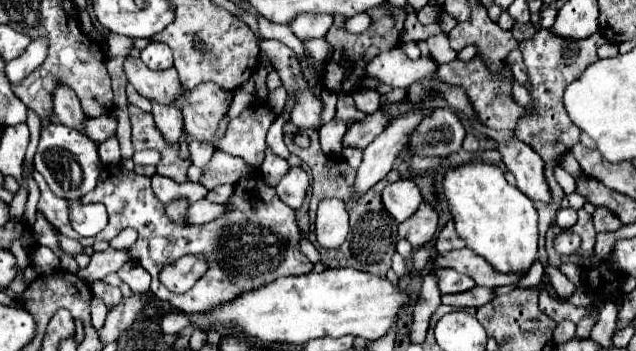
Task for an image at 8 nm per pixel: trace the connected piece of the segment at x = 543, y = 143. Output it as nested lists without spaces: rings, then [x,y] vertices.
[[[540,29],[532,39],[520,41],[520,51],[524,55],[524,63],[526,63],[530,81],[532,81],[530,93],[536,99],[536,111],[538,111],[538,115],[536,115],[536,111],[528,109],[528,115],[520,121],[520,125],[516,129],[516,137],[522,143],[530,145],[536,153],[540,153],[540,157],[546,163],[546,177],[548,177],[548,185],[552,189],[554,203],[538,207],[539,260],[544,266],[544,271],[549,276],[550,282],[559,297],[571,297],[577,288],[559,269],[548,265],[545,250],[546,231],[550,227],[550,221],[556,217],[556,211],[560,209],[560,201],[564,197],[564,191],[562,191],[562,187],[558,185],[558,181],[554,177],[554,167],[558,167],[560,159],[564,157],[564,153],[570,151],[570,147],[574,147],[580,141],[580,133],[582,133],[570,121],[570,117],[568,117],[568,113],[564,109],[564,103],[562,103],[562,95],[564,95],[564,89],[572,81],[576,81],[584,73],[584,69],[588,65],[592,65],[592,63],[598,61],[596,49],[600,45],[604,45],[604,37],[600,33],[594,33],[592,37],[586,37],[586,39],[568,39],[568,37],[560,37],[560,35],[552,33],[550,29]]]

